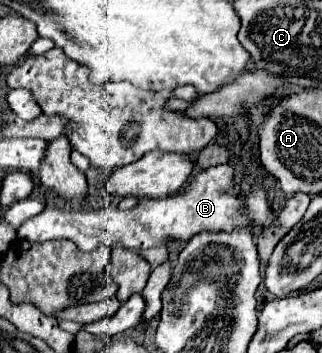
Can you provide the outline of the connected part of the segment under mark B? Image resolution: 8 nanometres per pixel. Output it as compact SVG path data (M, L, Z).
M217 165L201 171L189 181L189 187L167 199L141 199L137 207L119 211L117 207L105 207L99 211L67 211L67 209L43 209L39 215L21 223L17 237L31 243L51 239L71 239L79 249L93 251L99 243L121 243L127 249L139 251L157 245L165 245L173 251L171 259L177 259L177 251L199 231L229 231L241 225L259 227L261 231L275 221L267 201L267 191L261 183L253 183L245 197L235 195L233 167Z

